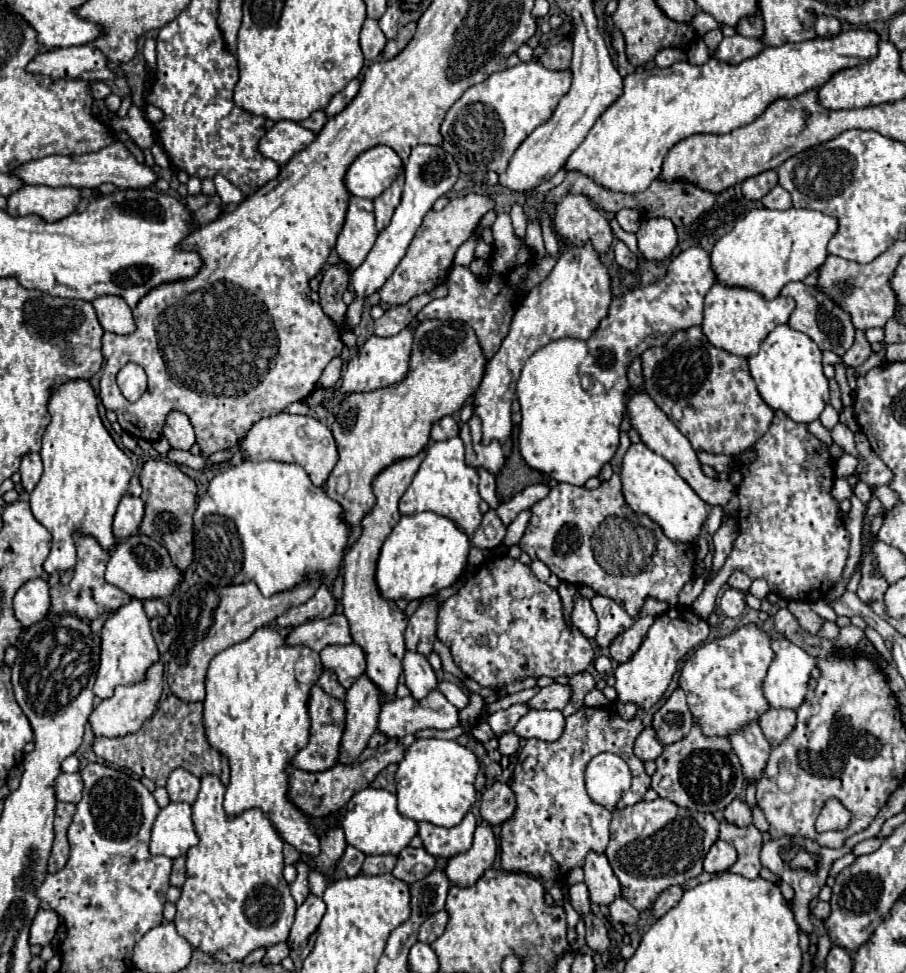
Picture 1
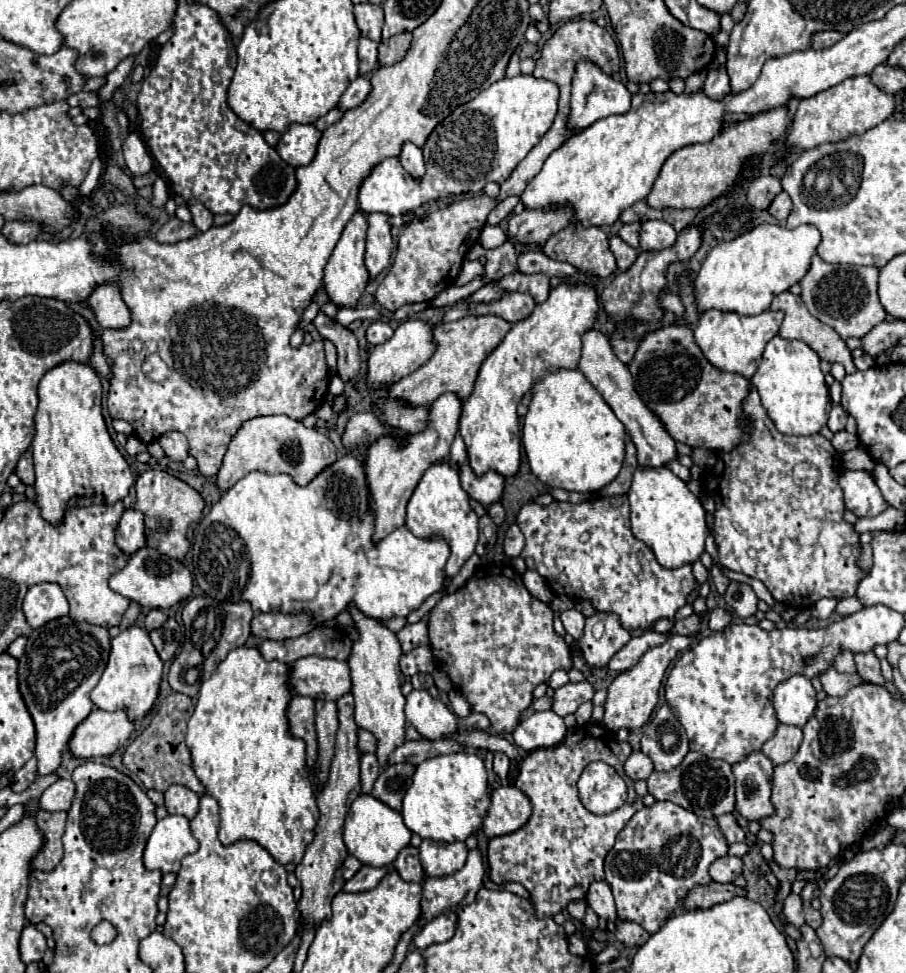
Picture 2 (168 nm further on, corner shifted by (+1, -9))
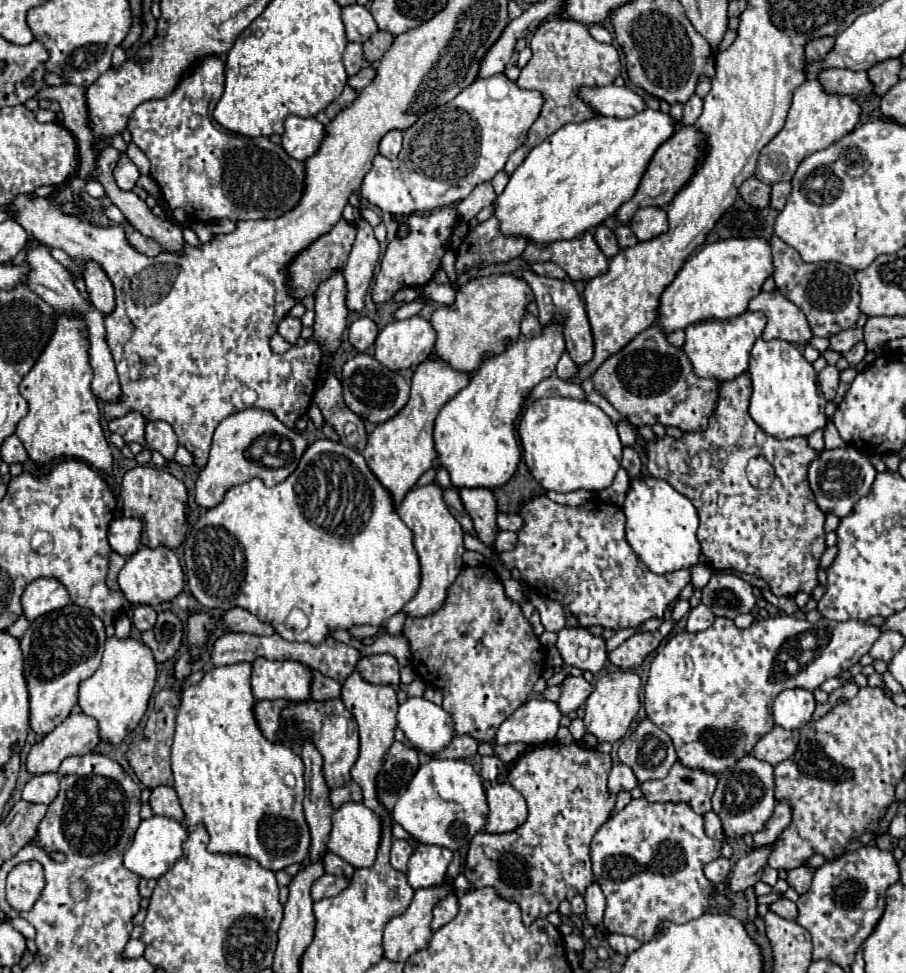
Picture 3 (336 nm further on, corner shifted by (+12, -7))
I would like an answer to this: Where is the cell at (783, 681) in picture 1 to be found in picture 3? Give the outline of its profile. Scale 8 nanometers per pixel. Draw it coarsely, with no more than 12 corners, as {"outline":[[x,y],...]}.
{"outline":[[806,689],[782,691],[774,701],[774,721],[802,729],[816,701]]}

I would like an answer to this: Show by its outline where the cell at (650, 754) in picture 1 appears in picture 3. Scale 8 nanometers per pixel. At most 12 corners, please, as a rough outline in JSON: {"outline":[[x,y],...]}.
{"outline":[[614,765],[608,791],[632,791],[638,785],[628,765]]}

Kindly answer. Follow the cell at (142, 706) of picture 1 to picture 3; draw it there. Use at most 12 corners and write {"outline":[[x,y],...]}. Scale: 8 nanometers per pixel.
{"outline":[[76,713],[36,741],[32,775],[58,771],[70,755],[96,751],[98,723]]}

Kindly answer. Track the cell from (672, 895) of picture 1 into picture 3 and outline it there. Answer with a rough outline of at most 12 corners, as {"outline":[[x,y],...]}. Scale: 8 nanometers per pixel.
{"outline":[[772,845],[750,851],[734,865],[728,885],[744,891],[760,881]]}

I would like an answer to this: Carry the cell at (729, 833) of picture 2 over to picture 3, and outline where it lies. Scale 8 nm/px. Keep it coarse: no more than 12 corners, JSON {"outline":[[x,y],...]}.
{"outline":[[712,811],[704,815],[708,837],[724,841],[720,819]]}

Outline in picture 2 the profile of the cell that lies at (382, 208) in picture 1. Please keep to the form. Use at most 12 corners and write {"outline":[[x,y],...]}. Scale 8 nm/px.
{"outline":[[371,213],[365,265],[371,279],[389,265],[389,215]]}

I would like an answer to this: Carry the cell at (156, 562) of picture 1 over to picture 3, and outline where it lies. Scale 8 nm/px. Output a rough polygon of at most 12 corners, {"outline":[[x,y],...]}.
{"outline":[[140,547],[118,575],[132,605],[172,601],[184,587],[176,553]]}

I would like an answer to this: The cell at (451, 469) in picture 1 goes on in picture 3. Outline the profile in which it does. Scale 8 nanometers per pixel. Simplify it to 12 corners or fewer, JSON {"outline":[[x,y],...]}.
{"outline":[[440,485],[406,493],[420,589],[402,607],[426,617],[444,605],[462,563],[464,531]]}

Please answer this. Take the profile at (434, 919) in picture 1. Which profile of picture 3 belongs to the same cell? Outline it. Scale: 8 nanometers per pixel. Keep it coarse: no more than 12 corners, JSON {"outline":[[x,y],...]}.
{"outline":[[456,893],[440,899],[434,907],[432,929],[452,921],[458,913]]}

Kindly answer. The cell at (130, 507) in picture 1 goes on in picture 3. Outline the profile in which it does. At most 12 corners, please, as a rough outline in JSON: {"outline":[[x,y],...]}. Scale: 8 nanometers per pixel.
{"outline":[[132,517],[112,521],[108,541],[130,557],[140,547],[142,523]]}

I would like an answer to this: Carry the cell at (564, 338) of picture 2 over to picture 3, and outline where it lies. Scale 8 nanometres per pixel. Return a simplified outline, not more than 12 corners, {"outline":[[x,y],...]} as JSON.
{"outline":[[562,325],[474,371],[434,427],[456,489],[518,469],[516,417],[566,351]]}

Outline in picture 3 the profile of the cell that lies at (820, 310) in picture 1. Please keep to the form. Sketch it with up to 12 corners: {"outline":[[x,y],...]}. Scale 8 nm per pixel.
{"outline":[[760,291],[748,311],[768,319],[764,341],[806,345],[812,337],[804,313],[780,291]]}

